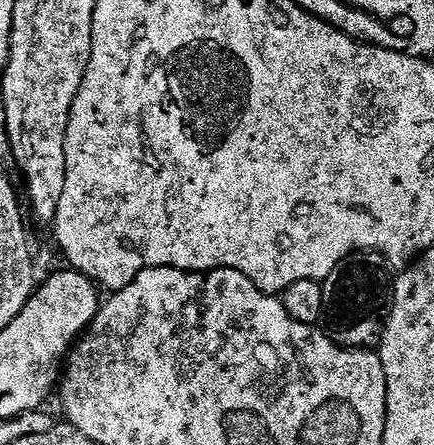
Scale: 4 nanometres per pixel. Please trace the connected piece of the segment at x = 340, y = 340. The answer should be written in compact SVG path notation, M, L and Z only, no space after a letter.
M374 251L352 253L327 278L323 294L330 316L332 313L343 320L326 322L325 332L333 343L342 349L371 349L382 342L393 296L393 273L383 254Z

